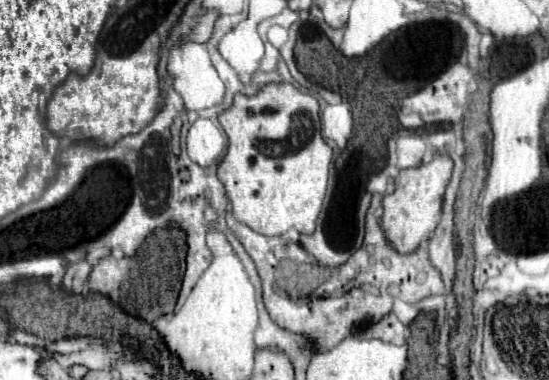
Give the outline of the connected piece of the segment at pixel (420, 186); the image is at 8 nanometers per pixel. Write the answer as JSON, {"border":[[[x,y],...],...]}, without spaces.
{"border":[[[436,155],[428,165],[416,169],[404,169],[396,175],[396,189],[382,201],[382,229],[386,229],[386,239],[398,253],[412,253],[420,243],[424,243],[436,229],[442,213],[442,199],[452,173],[452,159],[448,155]]]}

